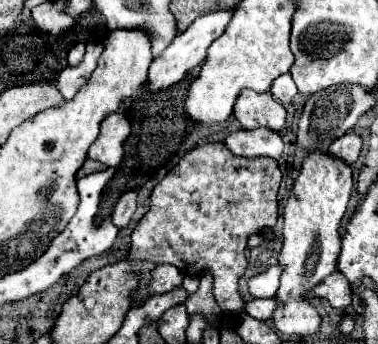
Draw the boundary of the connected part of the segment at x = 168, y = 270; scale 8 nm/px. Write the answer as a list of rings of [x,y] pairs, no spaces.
[[[158,264],[152,272],[150,272],[150,282],[148,282],[148,290],[152,294],[162,294],[168,292],[172,288],[178,288],[182,284],[182,274],[176,266],[170,264]]]

